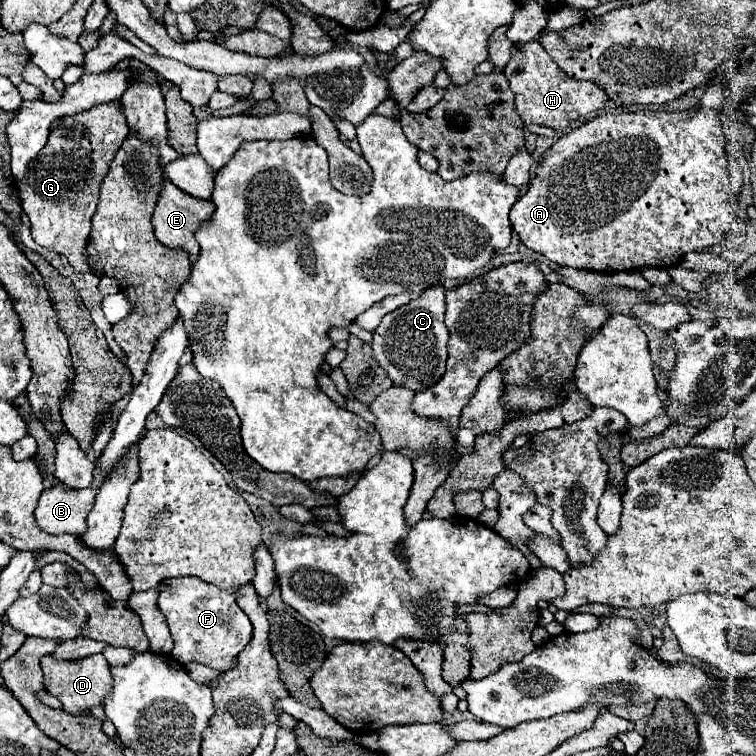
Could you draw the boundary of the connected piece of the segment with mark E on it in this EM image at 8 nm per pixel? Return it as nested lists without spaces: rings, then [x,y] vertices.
[[[163,176],[163,188],[161,194],[157,198],[157,206],[153,212],[153,230],[155,230],[155,238],[173,250],[185,250],[189,254],[191,264],[195,264],[197,256],[199,256],[199,244],[195,242],[195,232],[197,228],[211,220],[215,212],[215,206],[211,200],[199,200],[199,198],[191,198],[189,194],[185,194],[183,190],[179,190],[175,184],[171,184],[165,176]]]

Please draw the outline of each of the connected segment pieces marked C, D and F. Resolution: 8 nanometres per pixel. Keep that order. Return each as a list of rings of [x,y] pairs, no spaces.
[[[441,286],[425,290],[419,298],[411,300],[407,306],[397,308],[381,320],[373,332],[373,356],[381,368],[389,374],[395,386],[405,386],[413,392],[425,386],[437,384],[445,372],[447,362],[447,340],[449,332],[443,322],[445,314],[445,290]]]
[[[93,654],[81,660],[57,660],[43,656],[41,670],[45,674],[45,690],[63,702],[63,710],[71,714],[81,714],[83,710],[103,704],[105,696],[111,692],[111,672],[103,654]]]
[[[181,576],[165,580],[159,586],[157,606],[167,620],[171,638],[175,642],[171,656],[181,662],[199,662],[219,672],[225,672],[233,666],[237,654],[249,644],[253,626],[247,614],[237,606],[235,594],[229,590],[215,588],[199,578]]]

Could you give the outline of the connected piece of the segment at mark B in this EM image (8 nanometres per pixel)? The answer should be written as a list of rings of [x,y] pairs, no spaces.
[[[63,484],[47,486],[35,510],[37,526],[47,534],[83,534],[87,528],[85,518],[95,502],[95,492],[93,486],[85,490],[67,488]]]

